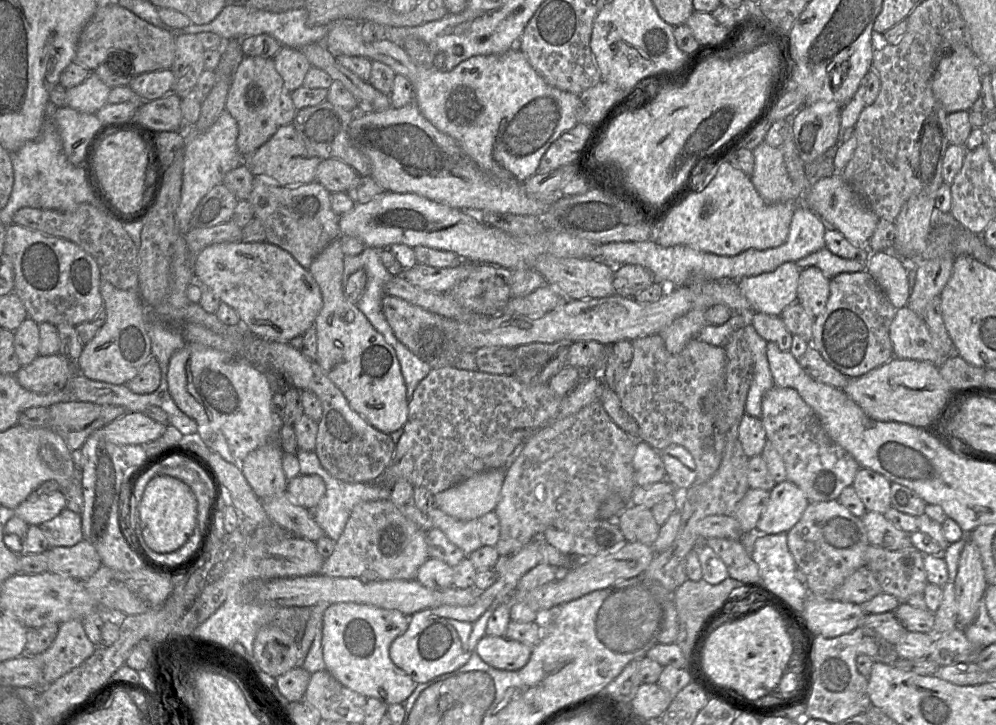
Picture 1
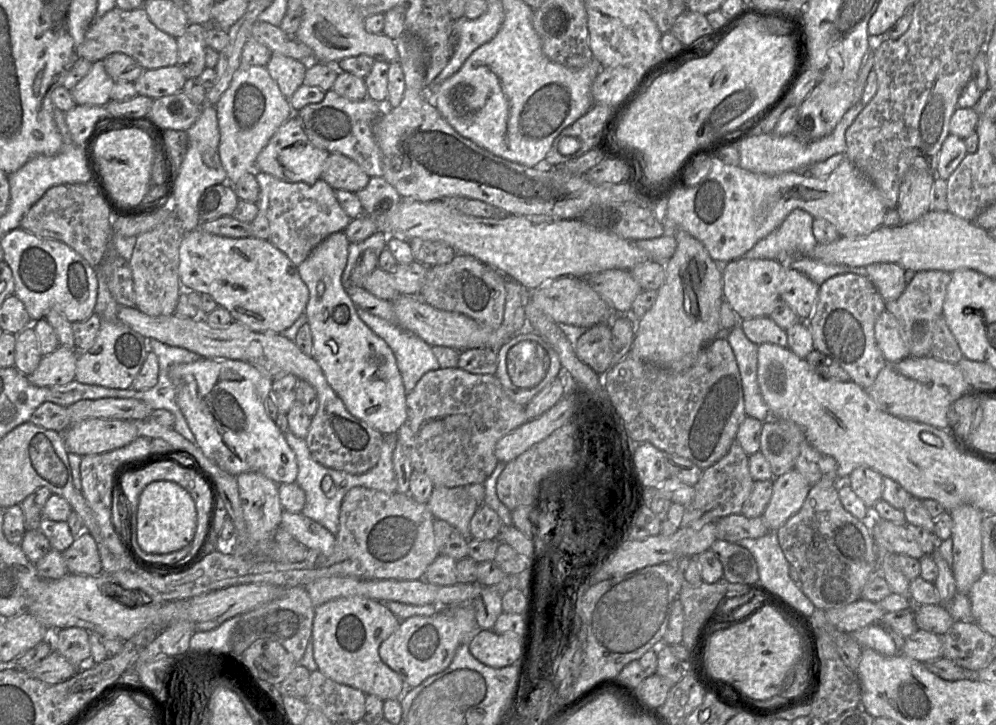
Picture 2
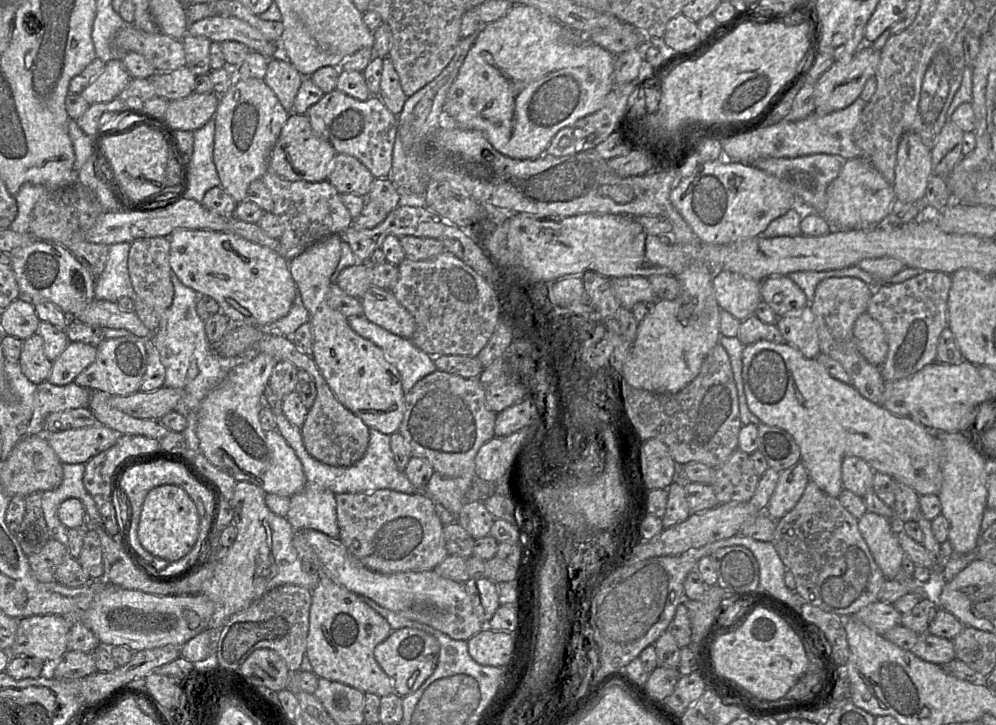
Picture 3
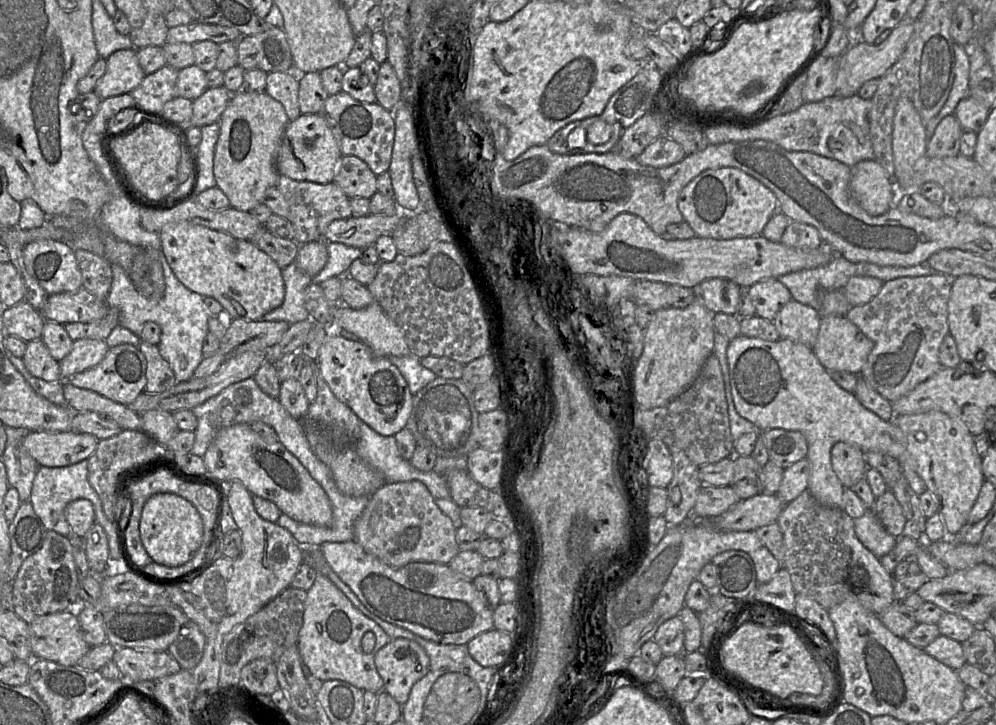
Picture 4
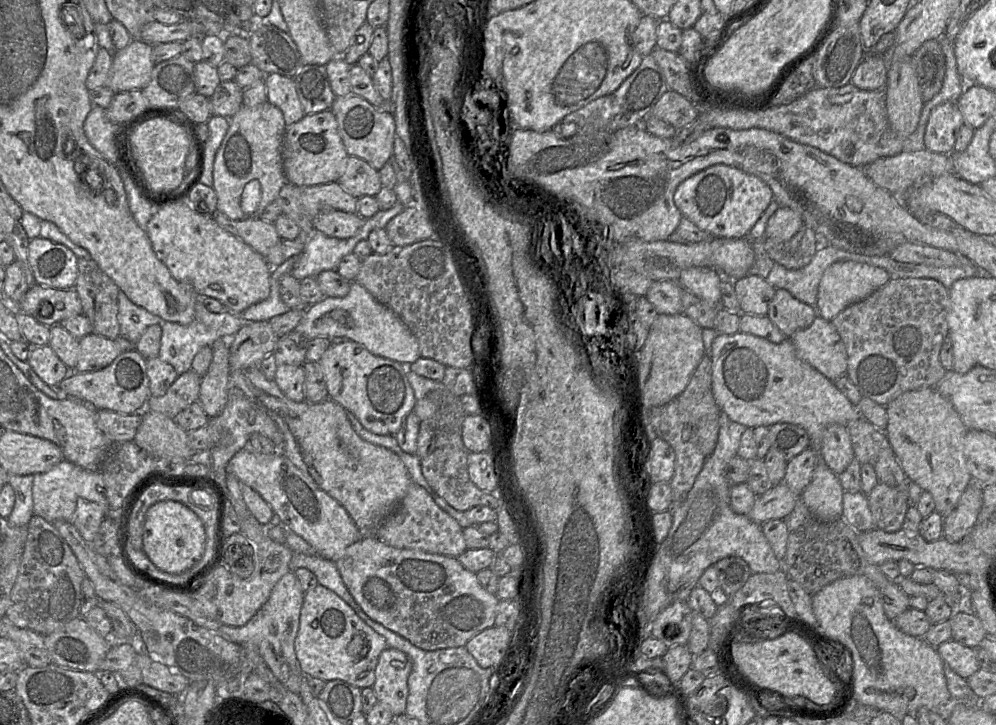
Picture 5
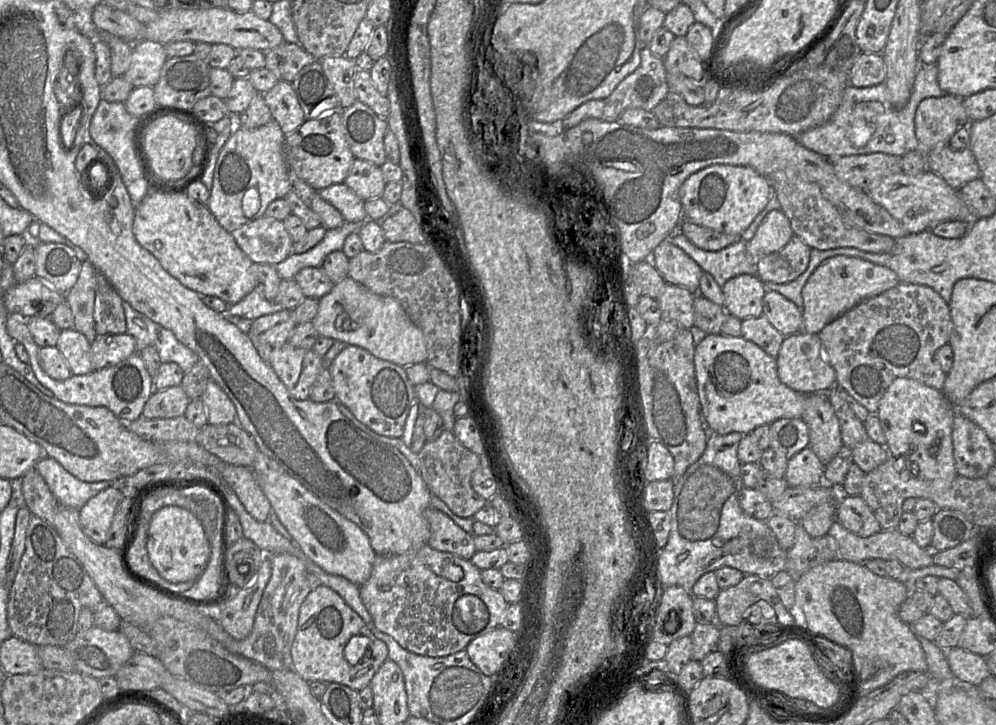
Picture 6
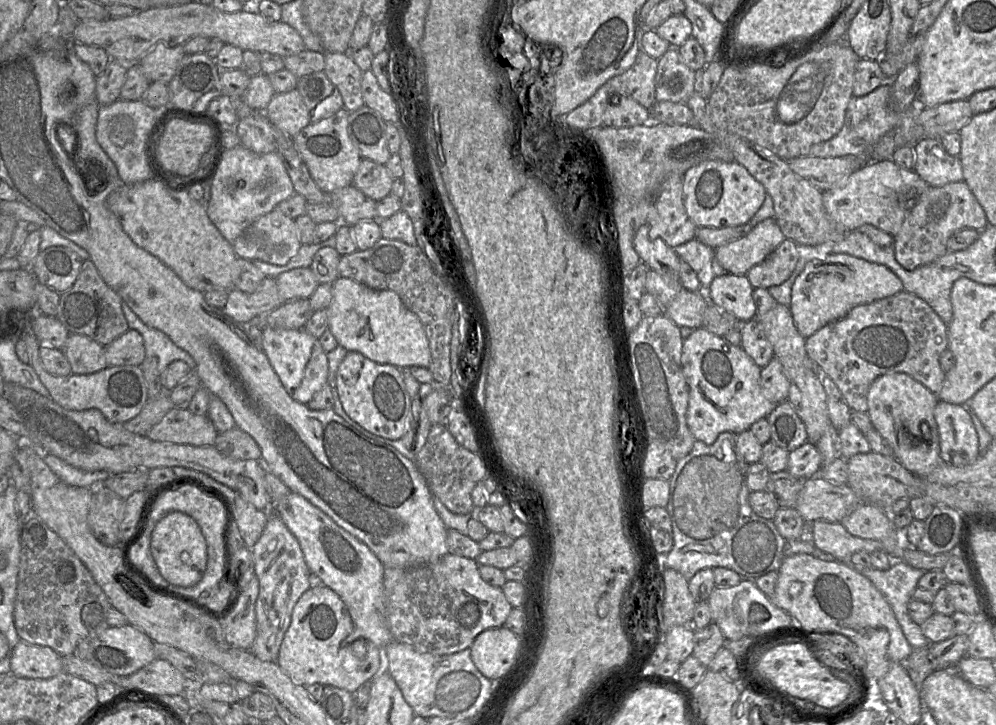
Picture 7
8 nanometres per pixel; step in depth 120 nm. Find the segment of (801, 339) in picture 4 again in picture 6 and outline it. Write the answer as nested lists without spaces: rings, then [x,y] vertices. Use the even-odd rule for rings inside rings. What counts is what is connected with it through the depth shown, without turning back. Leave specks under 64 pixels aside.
[[[766,291],[763,297],[763,314],[784,337],[802,331],[802,311],[776,291]]]

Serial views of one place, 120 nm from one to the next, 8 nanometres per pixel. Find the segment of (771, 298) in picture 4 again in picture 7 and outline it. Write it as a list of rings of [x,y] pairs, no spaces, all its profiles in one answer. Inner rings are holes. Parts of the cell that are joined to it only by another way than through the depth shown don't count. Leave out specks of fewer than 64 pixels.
[[[725,273],[711,282],[708,300],[733,314],[739,322],[747,322],[757,316],[753,290],[747,275]]]

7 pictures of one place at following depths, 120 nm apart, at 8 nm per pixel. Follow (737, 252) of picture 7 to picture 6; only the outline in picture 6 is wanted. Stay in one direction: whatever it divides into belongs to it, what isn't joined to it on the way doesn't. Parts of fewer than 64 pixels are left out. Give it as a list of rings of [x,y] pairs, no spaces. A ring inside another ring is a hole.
[[[772,210],[764,217],[754,237],[747,242],[747,249],[755,258],[761,258],[784,248],[793,235],[790,220],[783,211]]]

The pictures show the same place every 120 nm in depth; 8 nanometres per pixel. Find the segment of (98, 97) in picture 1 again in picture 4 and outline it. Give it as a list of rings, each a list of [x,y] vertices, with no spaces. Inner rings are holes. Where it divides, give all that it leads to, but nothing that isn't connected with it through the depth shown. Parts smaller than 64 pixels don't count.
[[[135,48],[114,52],[106,63],[106,71],[93,90],[101,99],[129,94],[146,76],[138,62]]]

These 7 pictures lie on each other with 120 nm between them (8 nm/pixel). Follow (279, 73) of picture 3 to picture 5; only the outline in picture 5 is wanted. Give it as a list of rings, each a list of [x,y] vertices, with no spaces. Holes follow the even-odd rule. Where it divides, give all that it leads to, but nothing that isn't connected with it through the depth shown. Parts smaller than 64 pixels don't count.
[[[272,73],[266,76],[265,84],[268,102],[282,111],[286,127],[300,121],[306,115],[293,78]]]

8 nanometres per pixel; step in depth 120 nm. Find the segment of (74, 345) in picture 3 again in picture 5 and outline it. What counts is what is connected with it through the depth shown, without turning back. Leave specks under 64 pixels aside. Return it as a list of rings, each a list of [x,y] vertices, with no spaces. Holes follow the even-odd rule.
[[[88,334],[79,340],[79,356],[73,372],[85,373],[101,370],[111,364],[122,352],[116,341]]]

